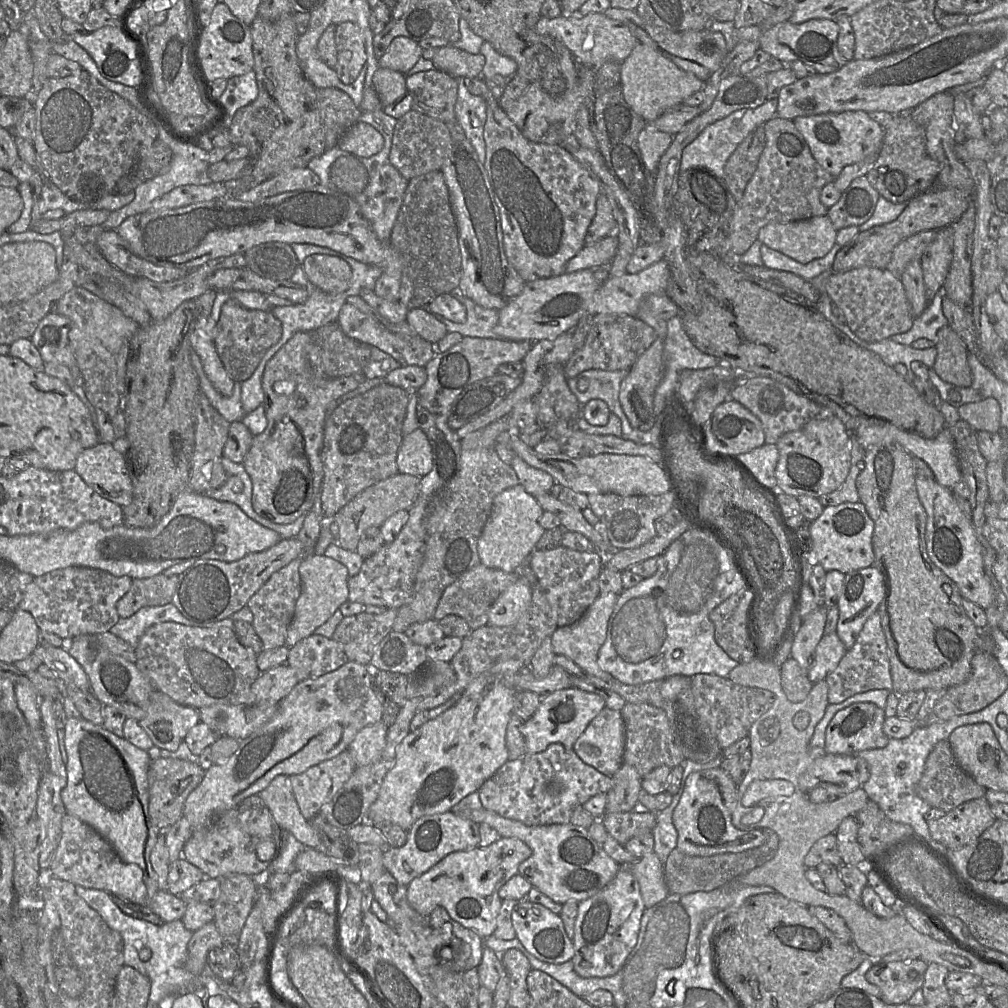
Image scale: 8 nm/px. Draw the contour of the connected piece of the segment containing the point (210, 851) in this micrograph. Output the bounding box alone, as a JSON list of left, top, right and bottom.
[182,794,282,878]

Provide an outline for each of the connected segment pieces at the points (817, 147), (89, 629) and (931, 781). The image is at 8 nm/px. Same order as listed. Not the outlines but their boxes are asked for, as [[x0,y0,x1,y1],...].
[[792,111,885,178],[18,566,132,640],[915,739,987,813]]

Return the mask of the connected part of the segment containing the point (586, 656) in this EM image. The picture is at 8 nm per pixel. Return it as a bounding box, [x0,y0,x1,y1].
[551,592,618,679]

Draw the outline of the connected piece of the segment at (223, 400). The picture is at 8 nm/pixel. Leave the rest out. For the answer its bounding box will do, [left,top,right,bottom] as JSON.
[191,346,246,423]

